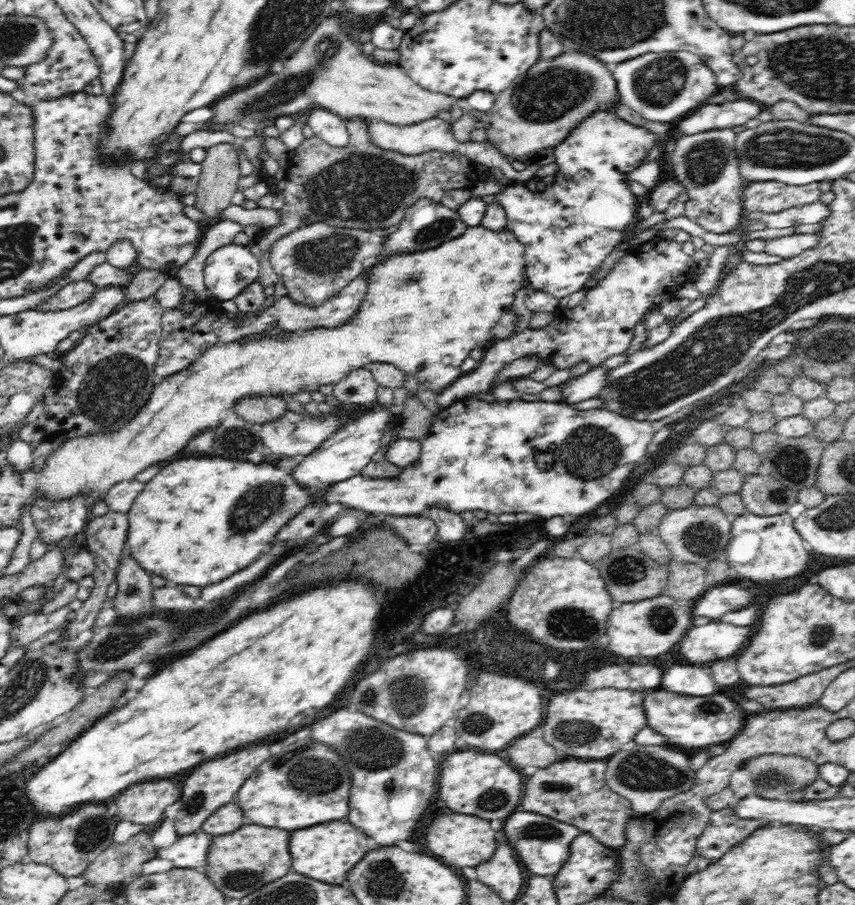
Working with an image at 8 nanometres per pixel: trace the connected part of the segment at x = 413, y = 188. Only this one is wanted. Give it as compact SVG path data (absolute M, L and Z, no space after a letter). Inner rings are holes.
M360 118L346 122L349 139L344 146L332 146L312 135L305 137L304 142L290 153L288 178L284 181L286 187L281 195L286 202L281 211L282 224L266 228L263 239L251 244L253 254L260 261L257 281L262 287L273 286L280 281L269 261L271 245L298 227L324 222L331 227L392 230L399 226L407 210L418 200L432 199L440 203L444 192L471 189L476 183L476 164L466 155L435 150L406 155L384 149L374 143L368 121ZM388 206L394 210L386 212L384 208Z

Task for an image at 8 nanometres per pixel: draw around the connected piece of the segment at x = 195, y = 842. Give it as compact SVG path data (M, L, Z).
M202 830L192 834L178 835L172 845L167 848L157 849L156 858L160 858L160 860L170 860L173 868L198 868L198 866L204 866L206 864L206 855L211 843L210 840L212 840L212 836L208 836L208 833Z

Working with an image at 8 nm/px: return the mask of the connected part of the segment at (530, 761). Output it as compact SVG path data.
M522 735L514 739L506 748L506 756L510 764L526 768L544 768L554 762L558 762L560 754L556 753L552 746L546 744L542 738L532 738L532 736Z

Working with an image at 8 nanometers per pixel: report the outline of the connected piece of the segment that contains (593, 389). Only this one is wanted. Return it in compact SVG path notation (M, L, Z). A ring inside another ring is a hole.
M594 369L575 376L559 384L562 402L574 404L595 398L605 383L605 374L609 370Z

